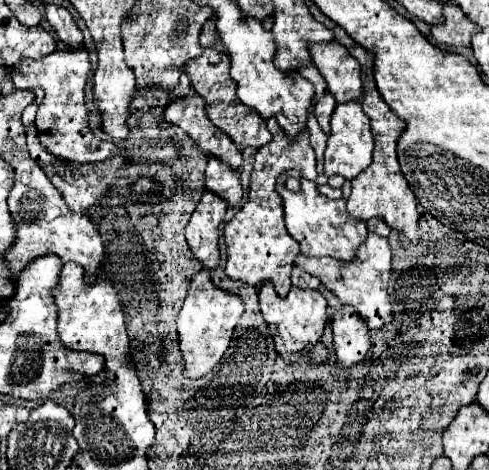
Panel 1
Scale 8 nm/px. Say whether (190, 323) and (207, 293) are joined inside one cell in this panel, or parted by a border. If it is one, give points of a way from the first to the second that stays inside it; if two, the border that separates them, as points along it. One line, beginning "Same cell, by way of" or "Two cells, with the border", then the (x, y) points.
Same cell, by way of (204, 311)

